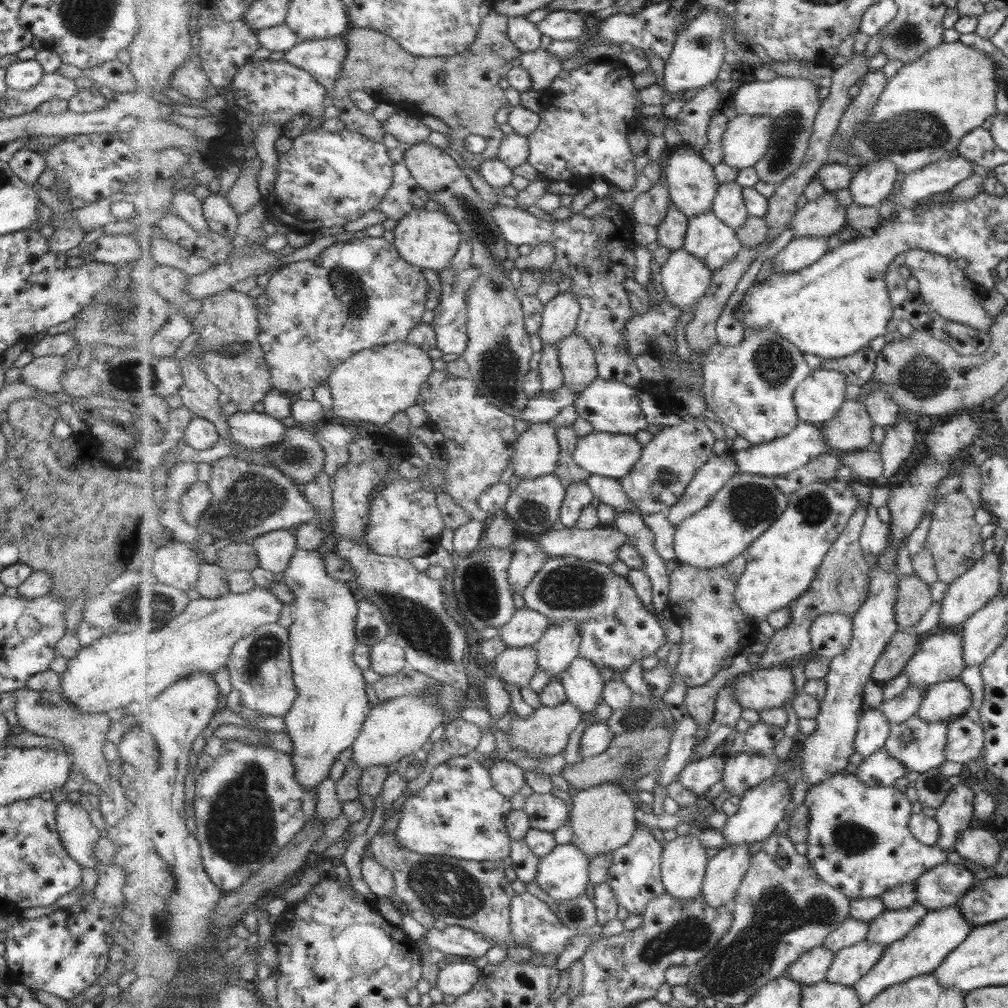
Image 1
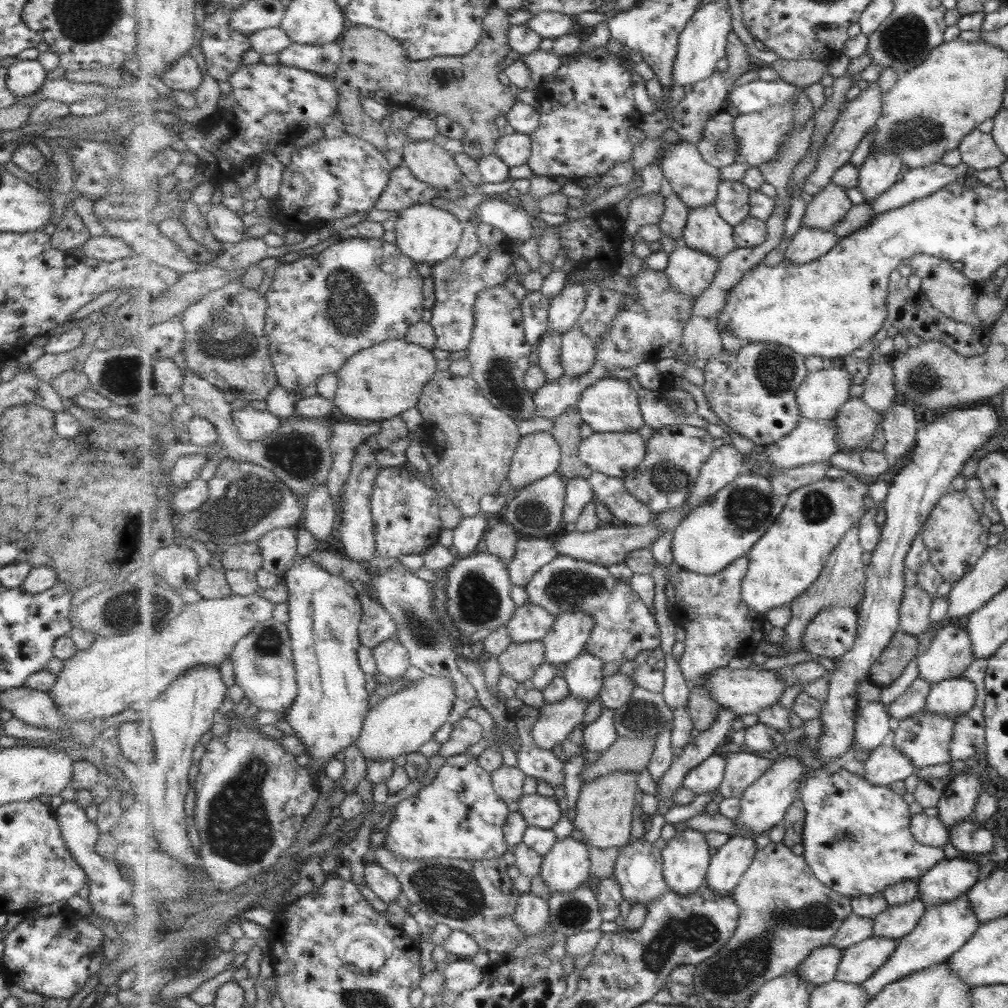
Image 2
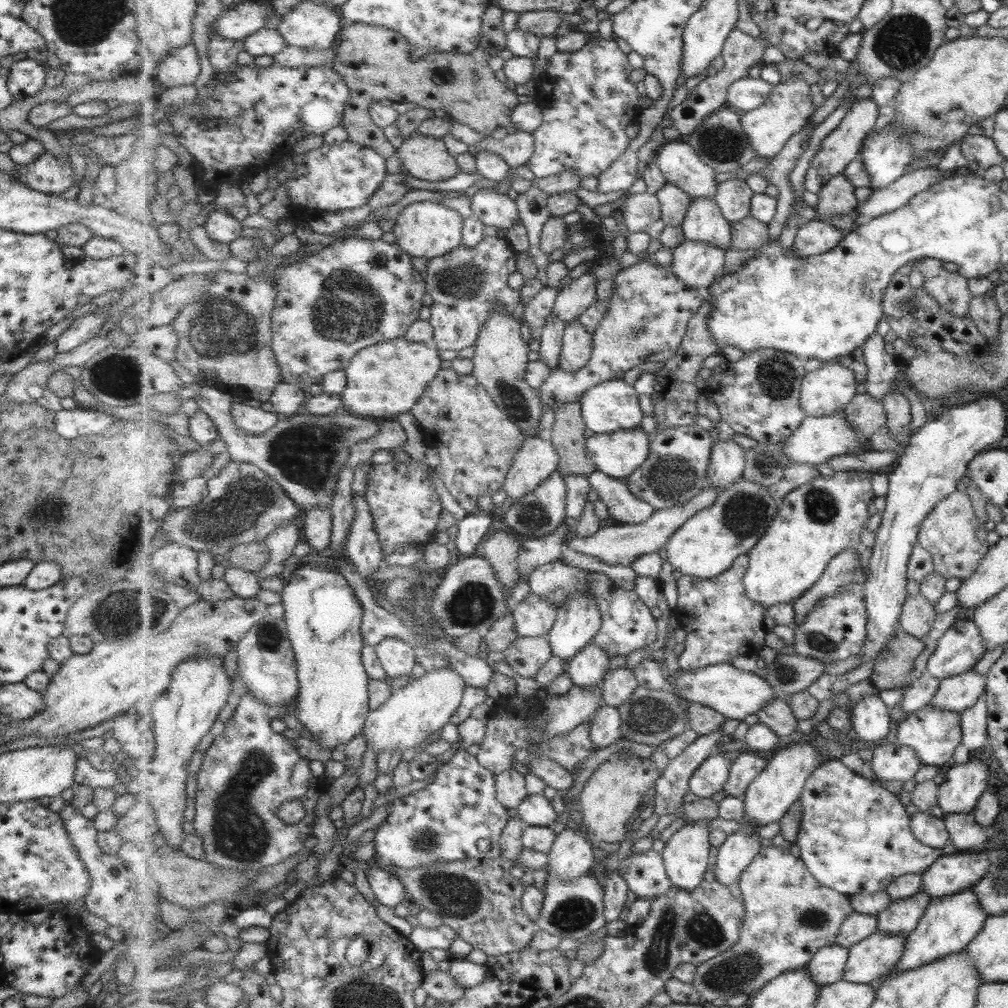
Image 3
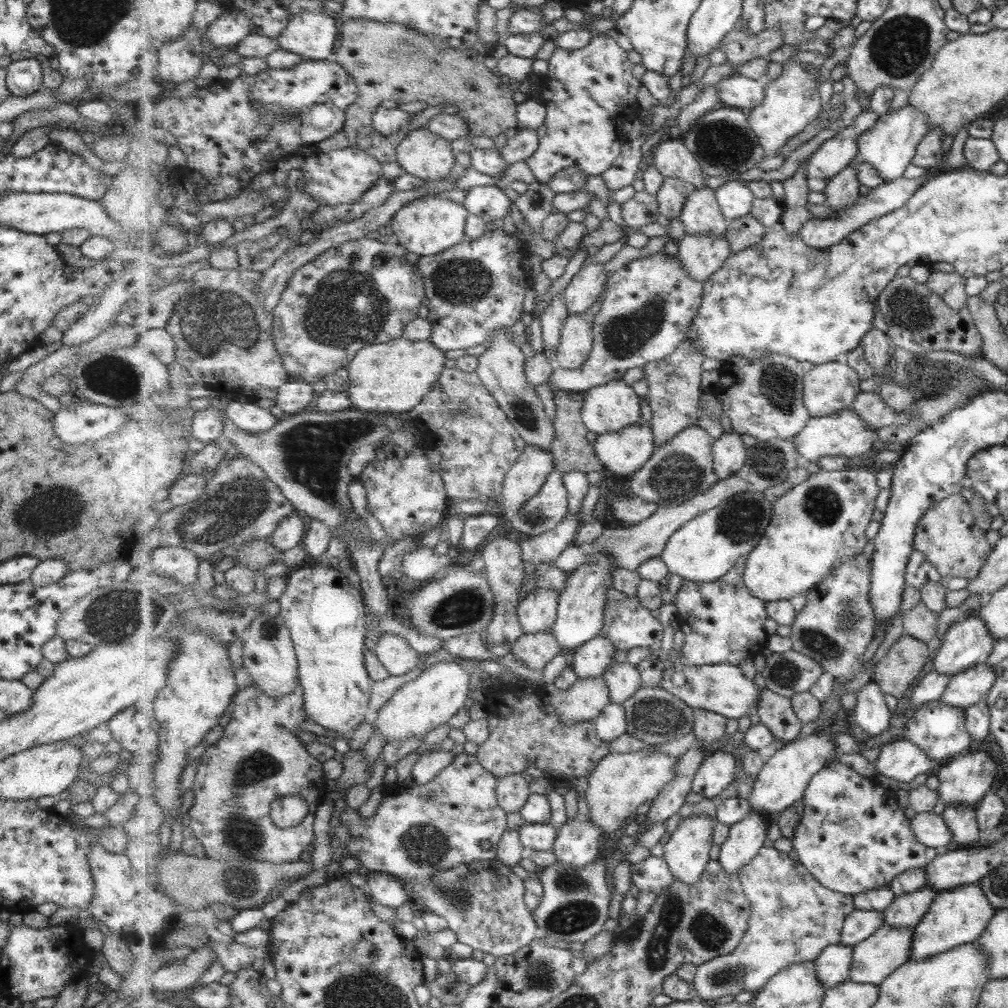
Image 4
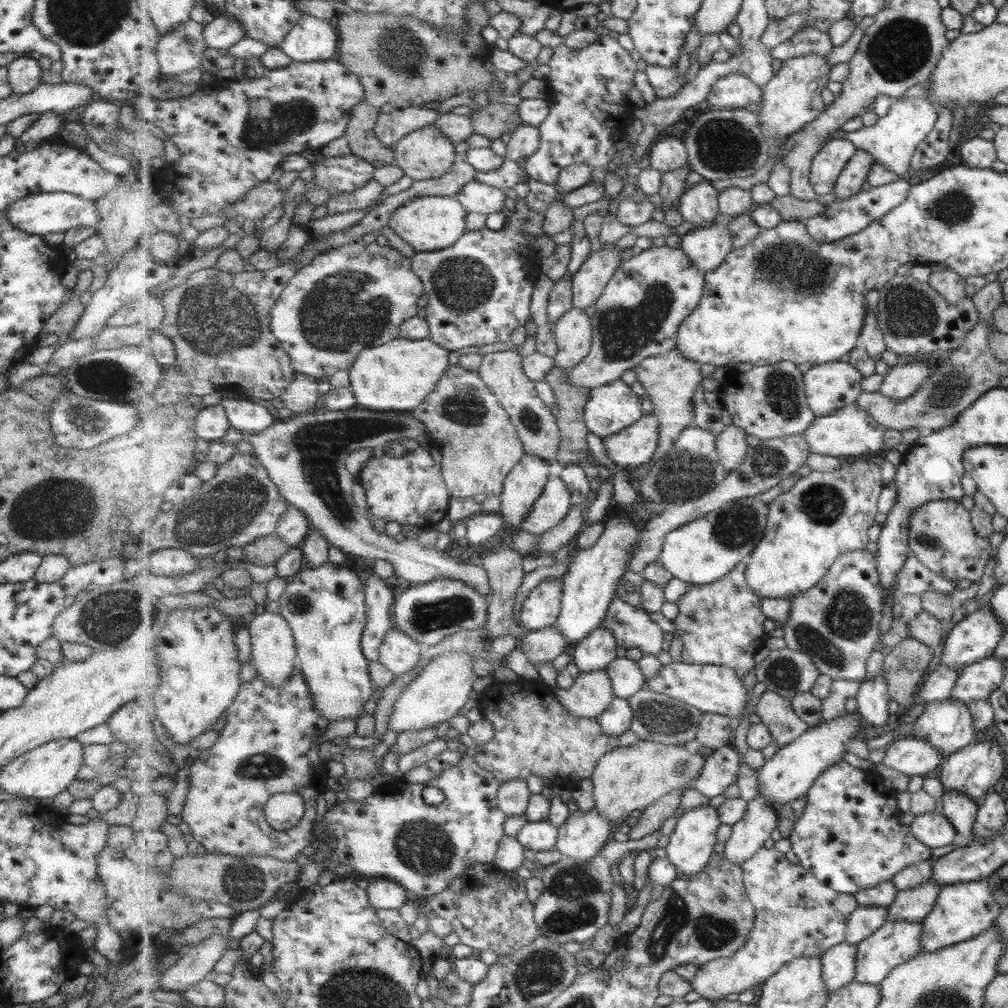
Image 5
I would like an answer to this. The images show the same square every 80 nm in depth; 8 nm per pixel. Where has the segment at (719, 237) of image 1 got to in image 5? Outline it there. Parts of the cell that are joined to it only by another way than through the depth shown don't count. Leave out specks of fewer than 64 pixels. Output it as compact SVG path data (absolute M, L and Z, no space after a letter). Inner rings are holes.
M708 179L688 188L679 208L686 222L697 224L697 228L713 226L710 222L720 212L719 195L719 190L713 188Z

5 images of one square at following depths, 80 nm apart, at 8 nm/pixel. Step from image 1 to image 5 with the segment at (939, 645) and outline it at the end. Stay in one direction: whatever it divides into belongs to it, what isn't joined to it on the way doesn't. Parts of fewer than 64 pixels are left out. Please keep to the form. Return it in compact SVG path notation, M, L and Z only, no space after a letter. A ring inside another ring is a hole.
M987 610L971 612L971 614L963 616L958 622L949 624L943 656L937 662L959 671L965 665L995 654L996 642L1002 636L1002 624L991 612Z

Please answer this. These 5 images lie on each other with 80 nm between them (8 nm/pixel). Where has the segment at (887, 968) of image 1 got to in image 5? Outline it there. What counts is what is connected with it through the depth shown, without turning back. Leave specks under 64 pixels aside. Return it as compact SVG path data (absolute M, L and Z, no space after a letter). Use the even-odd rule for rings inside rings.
M985 879L942 886L931 914L923 920L922 951L934 952L934 950L949 947L953 943L966 941L977 936L986 928L993 926L1001 907L991 895Z

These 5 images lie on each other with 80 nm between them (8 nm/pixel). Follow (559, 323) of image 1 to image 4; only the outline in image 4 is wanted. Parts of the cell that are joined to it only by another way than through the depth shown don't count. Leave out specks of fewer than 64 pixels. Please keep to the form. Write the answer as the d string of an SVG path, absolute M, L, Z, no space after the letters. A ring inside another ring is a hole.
M590 263L581 268L563 292L570 315L583 315L595 305L597 298L605 293L607 282L603 263Z

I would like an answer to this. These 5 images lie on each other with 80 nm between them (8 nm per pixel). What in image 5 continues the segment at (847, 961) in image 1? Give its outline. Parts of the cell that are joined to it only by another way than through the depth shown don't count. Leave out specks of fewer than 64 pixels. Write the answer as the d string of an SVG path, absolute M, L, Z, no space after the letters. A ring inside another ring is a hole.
M889 919L875 934L862 940L858 946L856 980L880 985L891 971L915 959L922 951L924 924L919 921L894 921Z

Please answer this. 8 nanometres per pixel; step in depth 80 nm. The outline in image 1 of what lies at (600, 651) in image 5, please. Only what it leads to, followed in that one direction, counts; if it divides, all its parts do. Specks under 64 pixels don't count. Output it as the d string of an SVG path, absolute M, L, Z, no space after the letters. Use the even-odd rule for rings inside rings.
M579 656L558 678L566 688L568 700L579 710L593 712L604 700L606 682L601 678L599 667L588 658Z

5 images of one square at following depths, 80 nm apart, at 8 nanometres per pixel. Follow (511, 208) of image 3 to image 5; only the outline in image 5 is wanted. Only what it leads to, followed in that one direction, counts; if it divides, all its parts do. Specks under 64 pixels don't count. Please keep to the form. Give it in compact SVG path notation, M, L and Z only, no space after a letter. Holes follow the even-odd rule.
M479 181L468 182L455 197L469 213L478 212L486 215L501 212L507 198L504 189Z

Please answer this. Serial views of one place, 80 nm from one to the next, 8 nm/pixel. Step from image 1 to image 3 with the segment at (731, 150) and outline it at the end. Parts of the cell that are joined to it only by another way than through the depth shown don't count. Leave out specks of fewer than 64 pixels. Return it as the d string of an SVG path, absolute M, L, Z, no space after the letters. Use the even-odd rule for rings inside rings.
M791 77L774 86L772 95L766 98L765 104L742 115L743 130L747 132L758 157L773 159L790 142L789 140L810 122L815 110L816 107L811 101L811 84L801 77Z

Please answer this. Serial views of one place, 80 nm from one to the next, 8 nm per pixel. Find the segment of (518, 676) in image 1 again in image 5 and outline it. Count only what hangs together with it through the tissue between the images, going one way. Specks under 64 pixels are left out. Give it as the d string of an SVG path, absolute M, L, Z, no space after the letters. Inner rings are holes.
M557 627L530 631L521 639L521 650L533 665L555 660L571 650L567 637Z

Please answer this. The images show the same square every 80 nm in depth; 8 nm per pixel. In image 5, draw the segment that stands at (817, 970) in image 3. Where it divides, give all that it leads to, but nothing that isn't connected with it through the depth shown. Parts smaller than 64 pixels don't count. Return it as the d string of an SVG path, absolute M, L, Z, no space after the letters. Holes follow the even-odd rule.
M849 941L842 942L821 956L824 980L830 992L846 987L856 980L856 960L858 946Z

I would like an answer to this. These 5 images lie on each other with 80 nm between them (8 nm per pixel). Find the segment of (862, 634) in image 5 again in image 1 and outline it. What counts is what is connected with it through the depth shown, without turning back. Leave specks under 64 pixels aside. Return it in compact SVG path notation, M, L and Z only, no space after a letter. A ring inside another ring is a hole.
M839 612L819 615L811 625L810 635L813 651L832 660L849 650L854 635L854 617Z

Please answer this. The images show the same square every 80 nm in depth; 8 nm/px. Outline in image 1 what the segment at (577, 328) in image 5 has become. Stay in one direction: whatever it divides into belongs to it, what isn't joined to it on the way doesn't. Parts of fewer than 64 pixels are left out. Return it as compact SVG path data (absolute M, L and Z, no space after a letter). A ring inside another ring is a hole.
M577 333L561 340L558 346L559 362L563 368L565 386L572 388L575 396L587 390L593 380L599 378L598 360L589 342Z

